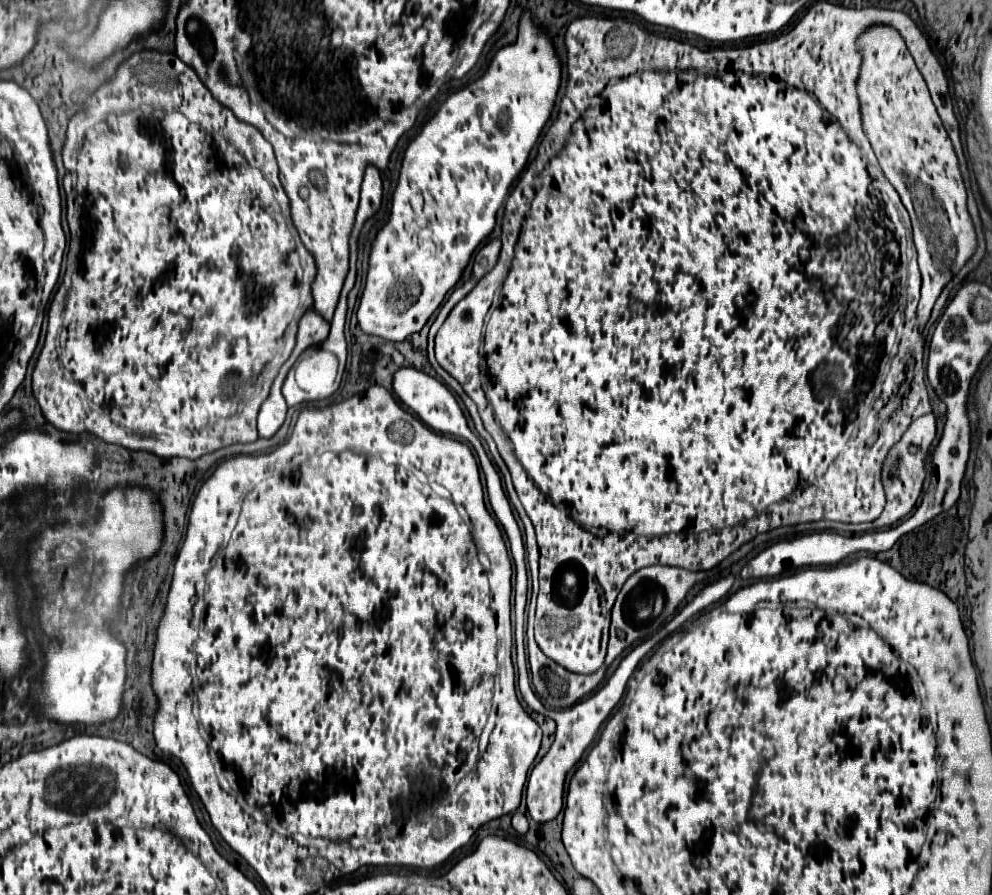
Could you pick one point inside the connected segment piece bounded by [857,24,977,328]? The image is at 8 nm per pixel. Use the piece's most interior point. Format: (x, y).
(899, 119)

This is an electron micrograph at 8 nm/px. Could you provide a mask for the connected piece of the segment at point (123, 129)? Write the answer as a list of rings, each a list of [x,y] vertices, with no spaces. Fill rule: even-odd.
[[[143,50],[143,52],[137,52],[137,54],[133,54],[133,56],[131,56],[131,58],[129,58],[129,60],[125,60],[125,62],[123,62],[123,64],[121,64],[121,66],[119,66],[119,70],[117,70],[117,74],[115,74],[115,78],[113,78],[113,80],[111,80],[111,82],[107,82],[107,84],[105,84],[105,86],[101,86],[101,88],[99,88],[99,90],[97,90],[97,92],[95,92],[95,94],[93,94],[93,96],[91,96],[91,98],[89,98],[89,100],[87,100],[87,106],[85,106],[85,110],[83,110],[83,112],[77,112],[77,114],[75,114],[75,116],[73,116],[73,118],[71,118],[71,120],[69,120],[69,128],[67,128],[67,140],[65,140],[65,146],[63,146],[63,160],[65,160],[65,168],[67,168],[67,174],[65,174],[65,178],[63,178],[63,186],[65,186],[65,196],[67,196],[67,222],[69,222],[69,230],[71,230],[71,242],[69,242],[69,254],[67,254],[67,274],[65,274],[65,280],[63,280],[63,284],[61,284],[61,288],[59,288],[59,292],[57,292],[57,296],[55,296],[55,300],[53,300],[53,304],[51,304],[51,310],[49,310],[49,334],[47,334],[47,342],[45,342],[45,348],[43,348],[43,352],[41,352],[41,356],[39,356],[39,360],[37,360],[37,366],[35,366],[35,372],[33,372],[33,394],[35,394],[35,398],[37,398],[37,402],[39,402],[39,406],[41,406],[41,410],[43,410],[43,414],[45,414],[45,418],[47,418],[47,420],[49,420],[49,422],[51,422],[51,424],[53,424],[53,426],[55,426],[55,428],[59,428],[59,430],[65,430],[65,432],[71,432],[71,434],[81,434],[81,432],[93,432],[93,434],[95,434],[95,436],[99,436],[99,438],[103,438],[103,440],[105,440],[105,442],[111,442],[111,444],[121,444],[121,446],[125,446],[125,448],[129,448],[129,450],[147,450],[147,452],[153,452],[153,454],[157,454],[157,456],[161,456],[161,458],[171,458],[171,456],[181,456],[181,458],[189,458],[189,460],[197,460],[197,458],[199,458],[199,456],[203,456],[203,454],[209,454],[209,452],[215,452],[215,450],[219,450],[219,448],[225,448],[225,446],[231,446],[231,444],[237,444],[237,442],[241,442],[241,444],[245,444],[245,442],[255,442],[255,440],[257,440],[257,438],[259,438],[259,436],[257,436],[257,426],[255,426],[255,420],[257,420],[257,412],[259,412],[259,404],[261,404],[261,402],[263,402],[263,400],[265,400],[265,398],[267,398],[267,392],[269,392],[269,386],[271,386],[271,384],[269,384],[269,378],[265,378],[265,384],[261,384],[261,382],[257,382],[257,378],[259,378],[259,374],[261,374],[261,372],[263,372],[263,368],[265,368],[265,366],[267,366],[267,364],[269,364],[269,362],[271,362],[271,360],[273,360],[273,358],[275,358],[275,356],[277,356],[277,352],[279,352],[279,348],[283,348],[283,334],[285,334],[285,330],[287,330],[287,326],[289,326],[289,322],[291,322],[291,320],[293,320],[293,314],[295,314],[295,316],[297,316],[297,322],[295,322],[295,344],[296,344],[296,335],[297,335],[297,331],[298,331],[298,324],[299,324],[299,320],[300,320],[300,319],[301,319],[301,316],[303,316],[303,314],[304,314],[304,313],[305,313],[305,310],[307,310],[307,308],[313,308],[313,297],[312,297],[312,293],[311,293],[311,284],[312,284],[312,282],[313,282],[313,280],[314,280],[314,278],[315,278],[315,276],[316,276],[316,274],[317,274],[317,269],[316,269],[316,266],[315,266],[315,259],[314,259],[314,258],[313,258],[313,255],[312,255],[312,254],[311,254],[311,253],[310,253],[310,252],[309,252],[309,251],[308,251],[308,250],[307,250],[307,249],[306,249],[306,248],[305,248],[305,247],[304,247],[304,246],[303,246],[303,243],[302,243],[302,242],[301,242],[301,239],[300,239],[300,237],[299,237],[299,236],[297,236],[297,232],[295,232],[295,228],[293,228],[293,224],[291,224],[291,214],[290,214],[290,208],[289,208],[289,199],[288,199],[288,197],[287,197],[287,195],[286,195],[286,194],[285,194],[285,191],[284,191],[284,189],[283,189],[283,186],[282,186],[282,184],[281,184],[281,182],[279,182],[279,176],[277,176],[277,162],[276,162],[276,158],[275,158],[275,156],[273,156],[273,150],[271,150],[271,152],[267,152],[267,150],[269,150],[269,144],[267,144],[267,142],[263,142],[263,140],[265,140],[265,138],[263,138],[263,136],[261,136],[261,132],[259,132],[259,130],[257,130],[257,128],[253,128],[253,126],[249,126],[249,124],[245,124],[245,122],[241,122],[241,120],[237,120],[237,118],[235,118],[235,116],[233,116],[233,112],[231,112],[231,110],[227,110],[227,108],[223,108],[223,104],[219,104],[219,102],[217,102],[217,100],[215,100],[215,98],[213,98],[213,96],[211,96],[211,92],[209,92],[209,90],[207,90],[207,88],[205,88],[205,84],[203,84],[203,82],[201,82],[201,80],[199,80],[199,76],[197,76],[197,74],[195,74],[195,70],[193,70],[193,68],[189,68],[189,66],[187,66],[187,64],[183,64],[183,62],[181,62],[181,60],[179,60],[179,58],[177,58],[177,56],[173,56],[173,54],[161,54],[161,52],[153,52],[153,50]],[[251,302],[253,302],[253,304],[257,304],[257,302],[259,302],[259,304],[261,304],[261,306],[263,306],[263,308],[261,308],[261,310],[255,310],[255,308],[253,308],[253,310],[251,310],[251,308],[249,308],[249,306],[251,306]]]

